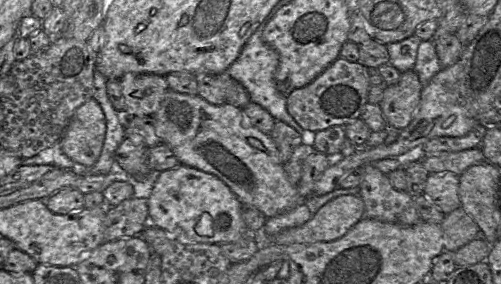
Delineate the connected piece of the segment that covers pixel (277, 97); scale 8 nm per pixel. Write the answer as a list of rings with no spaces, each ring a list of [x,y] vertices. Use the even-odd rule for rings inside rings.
[[[266,19],[257,30],[251,35],[243,46],[238,58],[229,66],[227,73],[238,81],[249,93],[252,102],[255,102],[266,109],[275,120],[280,120],[294,128],[302,135],[303,141],[310,140],[315,133],[304,130],[287,111],[287,96],[278,89],[275,81],[275,74],[279,66],[279,54],[270,45],[263,41],[263,30],[267,23]]]

